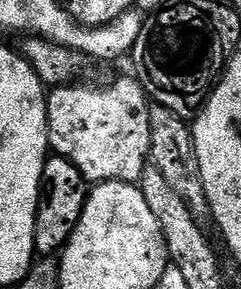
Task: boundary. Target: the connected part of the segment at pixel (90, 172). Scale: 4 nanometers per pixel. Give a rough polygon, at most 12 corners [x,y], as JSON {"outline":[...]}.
{"outline":[[149,90],[47,94],[48,144],[85,182],[140,182]]}

